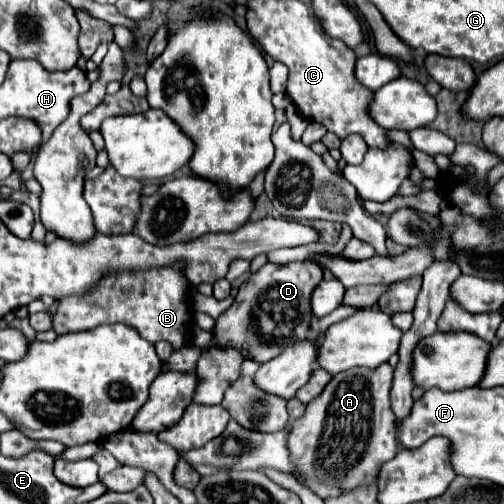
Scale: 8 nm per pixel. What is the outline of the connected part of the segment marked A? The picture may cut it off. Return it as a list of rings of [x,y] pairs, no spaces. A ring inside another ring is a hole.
[[[388,362],[376,370],[352,368],[340,372],[332,378],[324,392],[306,406],[304,416],[290,422],[288,450],[292,452],[292,460],[296,460],[296,468],[300,468],[300,472],[308,476],[308,480],[300,484],[310,488],[318,498],[326,500],[328,496],[340,496],[340,492],[352,492],[352,488],[372,484],[372,480],[376,480],[378,476],[380,466],[396,456],[398,426],[396,416],[390,410],[392,372],[394,368]]]

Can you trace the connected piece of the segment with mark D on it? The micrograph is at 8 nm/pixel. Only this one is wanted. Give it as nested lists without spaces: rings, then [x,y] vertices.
[[[316,260],[266,264],[250,276],[238,290],[234,304],[216,320],[214,342],[220,346],[240,348],[248,358],[256,362],[268,362],[276,358],[288,344],[308,340],[312,308],[310,294],[322,280],[322,266]]]

